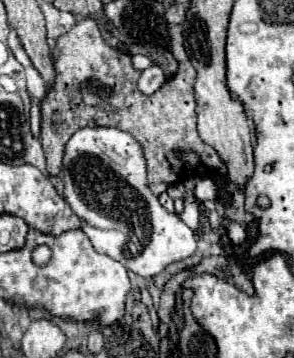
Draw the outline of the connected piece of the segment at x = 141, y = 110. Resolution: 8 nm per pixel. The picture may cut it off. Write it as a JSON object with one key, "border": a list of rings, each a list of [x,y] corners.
{"border":[[[81,19],[71,31],[57,39],[55,47],[55,85],[53,95],[47,95],[41,103],[41,145],[47,157],[49,175],[61,175],[63,149],[71,135],[83,127],[117,127],[135,137],[143,147],[147,161],[147,181],[155,195],[161,195],[171,183],[175,183],[183,171],[183,163],[177,157],[179,151],[195,151],[203,165],[217,171],[223,163],[213,147],[205,145],[195,129],[195,67],[189,61],[179,63],[179,71],[167,79],[157,95],[145,97],[131,89],[127,97],[125,87],[137,87],[139,71],[131,65],[131,55],[111,49],[93,19]]]}

